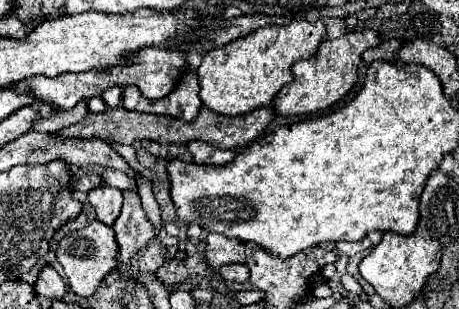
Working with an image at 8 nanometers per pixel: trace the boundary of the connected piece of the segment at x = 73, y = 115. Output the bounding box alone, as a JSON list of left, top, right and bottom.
[32,102,88,134]

